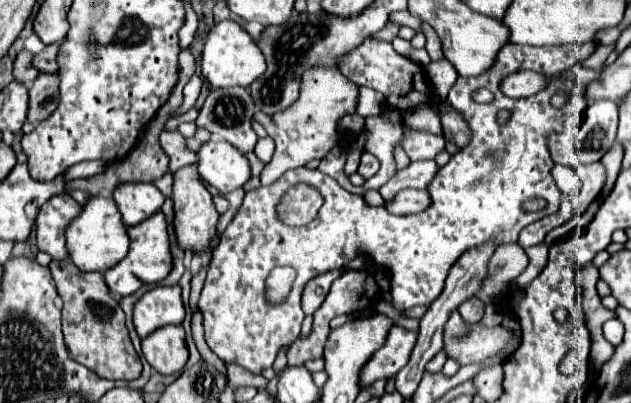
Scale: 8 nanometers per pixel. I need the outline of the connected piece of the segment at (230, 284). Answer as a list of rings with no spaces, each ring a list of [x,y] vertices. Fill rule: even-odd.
[[[507,43],[499,49],[495,63],[487,71],[483,71],[477,77],[457,77],[455,85],[449,91],[447,101],[467,121],[467,125],[471,129],[471,141],[465,147],[457,149],[457,153],[451,155],[449,163],[443,169],[439,169],[437,179],[433,179],[433,183],[427,187],[429,195],[433,197],[433,203],[431,203],[431,207],[427,207],[425,211],[421,211],[417,215],[399,217],[399,215],[389,213],[385,207],[369,207],[369,205],[365,205],[363,197],[345,191],[335,179],[329,179],[321,171],[317,171],[317,169],[311,171],[307,167],[297,167],[293,171],[287,171],[275,183],[249,191],[245,195],[243,205],[237,209],[235,217],[231,219],[231,223],[227,227],[229,231],[227,229],[223,231],[219,245],[213,249],[213,257],[207,267],[207,279],[205,279],[205,287],[201,291],[199,311],[203,315],[205,341],[207,341],[209,349],[219,359],[235,361],[253,373],[261,373],[263,369],[271,367],[277,353],[283,347],[289,347],[301,333],[301,323],[305,319],[305,313],[301,309],[301,293],[303,293],[305,285],[321,273],[327,273],[331,269],[343,269],[357,255],[369,255],[369,259],[375,265],[385,265],[391,271],[391,295],[393,295],[395,309],[405,311],[415,305],[433,303],[439,297],[439,293],[443,291],[445,279],[449,275],[449,269],[453,267],[453,263],[465,251],[479,247],[481,243],[487,243],[493,239],[493,221],[497,223],[501,219],[501,213],[525,213],[521,209],[521,205],[525,203],[525,199],[533,199],[533,197],[543,197],[547,203],[549,203],[549,199],[559,199],[559,193],[557,193],[559,189],[551,177],[551,169],[555,163],[551,161],[551,155],[547,151],[547,135],[563,131],[565,121],[581,117],[581,113],[585,111],[583,87],[567,85],[567,81],[565,83],[559,81],[559,83],[553,83],[553,87],[549,87],[549,91],[541,91],[533,97],[509,99],[507,95],[501,95],[501,89],[499,89],[501,79],[505,79],[505,75],[511,75],[513,71],[519,71],[519,69],[545,71],[545,75],[561,75],[563,71],[571,69],[577,61],[585,61],[593,53],[593,49],[595,49],[593,43],[583,45],[583,47],[571,45],[571,47],[565,47],[565,55],[561,55],[561,51],[557,51],[557,47],[529,47],[529,45]],[[479,87],[487,87],[495,99],[485,105],[475,103],[471,99],[471,93]],[[561,87],[563,87],[563,91],[569,91],[569,99],[563,109],[555,109],[549,101]],[[499,109],[511,111],[511,121],[503,127],[497,125]],[[299,181],[305,181],[305,183],[311,183],[313,187],[317,187],[321,191],[321,195],[325,197],[325,205],[309,225],[287,227],[285,223],[281,223],[277,219],[275,207],[277,207],[281,195]],[[277,265],[293,267],[297,271],[297,281],[293,285],[289,299],[283,305],[273,307],[273,305],[265,303],[265,277]]]

